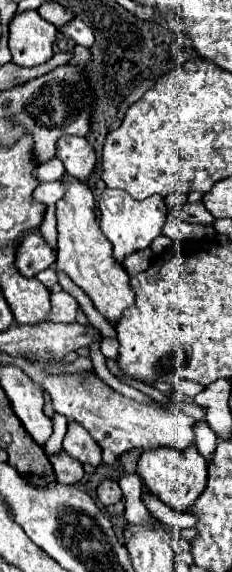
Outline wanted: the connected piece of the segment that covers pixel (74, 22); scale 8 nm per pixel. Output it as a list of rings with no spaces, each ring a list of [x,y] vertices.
[[[72,18],[68,24],[64,24],[64,26],[60,28],[60,32],[62,32],[64,36],[72,38],[72,40],[74,40],[76,44],[80,44],[80,46],[90,48],[90,46],[94,44],[94,34],[92,34],[90,28],[86,28],[86,24],[82,24],[82,20],[78,20],[78,18]]]

